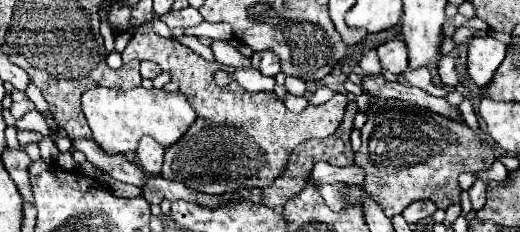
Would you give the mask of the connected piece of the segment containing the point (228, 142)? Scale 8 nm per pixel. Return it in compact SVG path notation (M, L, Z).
M150 23L138 27L122 53L122 59L124 63L146 59L158 63L162 71L172 75L172 81L180 85L180 91L198 113L196 123L188 129L184 139L166 149L162 177L182 181L190 189L208 195L234 193L240 187L268 187L272 179L278 179L284 173L296 145L311 138L326 138L338 129L348 103L346 95L334 95L324 105L306 107L302 113L290 113L274 91L250 93L238 83L220 87L214 81L214 73L220 69L232 73L234 67L208 63L186 45L158 37Z

